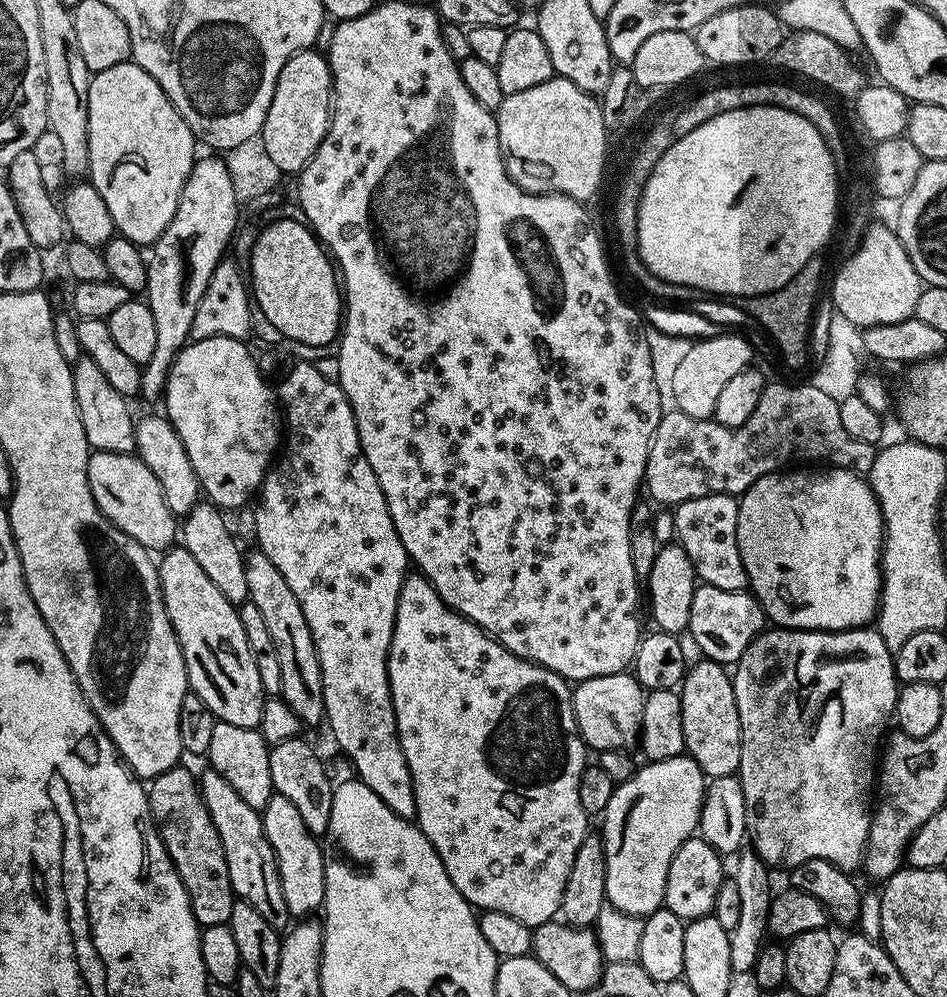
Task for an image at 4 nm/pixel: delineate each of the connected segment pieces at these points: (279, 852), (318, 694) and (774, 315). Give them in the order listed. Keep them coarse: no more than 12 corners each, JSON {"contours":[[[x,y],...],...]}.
{"contours":[[[287,798],[262,809],[289,917],[324,903],[321,841]],[[244,557],[248,600],[278,654],[280,696],[301,725],[324,720],[306,614],[278,566]],[[810,258],[786,286],[738,296],[785,362],[806,362],[824,259]]]}

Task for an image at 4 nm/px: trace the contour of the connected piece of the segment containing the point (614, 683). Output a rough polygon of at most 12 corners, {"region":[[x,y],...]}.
{"region":[[628,670],[579,681],[580,737],[597,753],[635,749],[644,687]]}

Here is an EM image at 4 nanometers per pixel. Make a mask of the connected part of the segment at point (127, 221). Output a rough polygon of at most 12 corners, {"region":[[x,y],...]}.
{"region":[[135,62],[89,79],[87,179],[116,232],[170,226],[198,141]]}

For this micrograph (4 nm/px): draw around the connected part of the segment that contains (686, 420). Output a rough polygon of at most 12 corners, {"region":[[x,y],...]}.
{"region":[[767,383],[740,427],[665,411],[644,471],[670,508],[740,496],[794,460],[866,476],[813,384]]}

